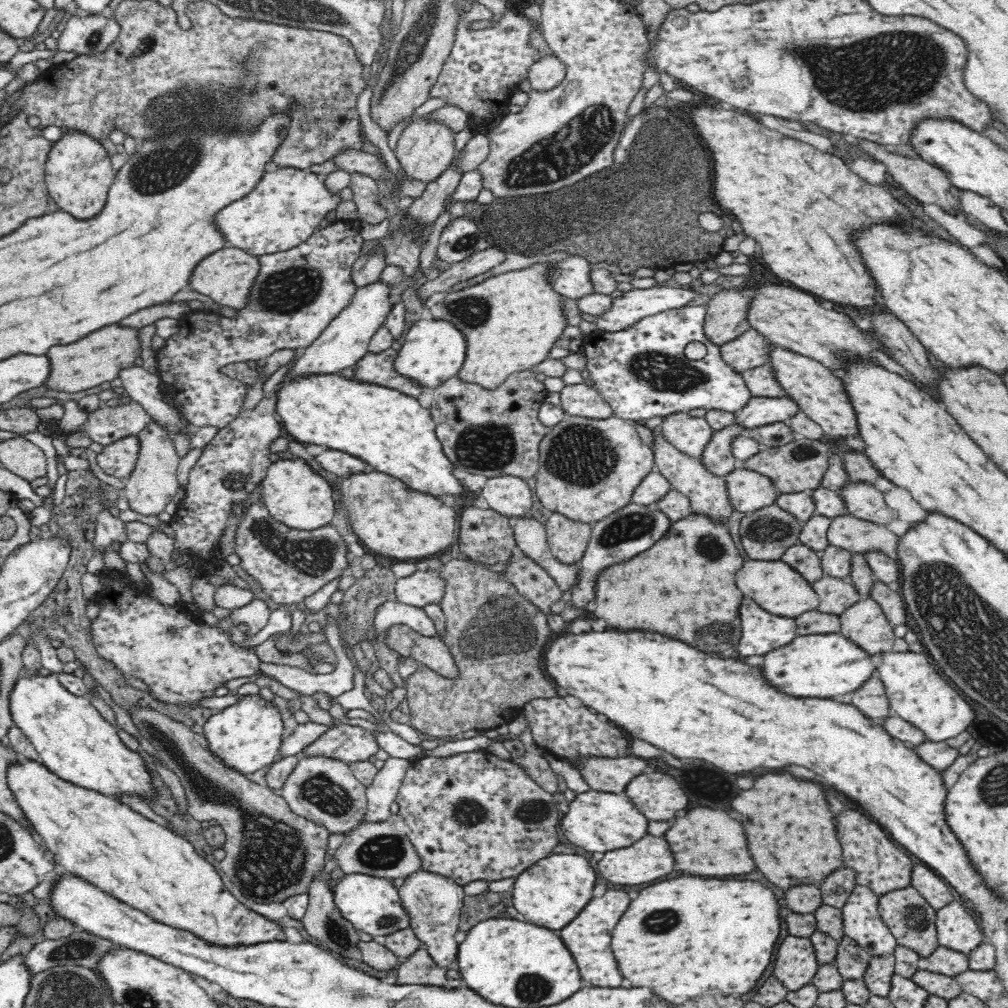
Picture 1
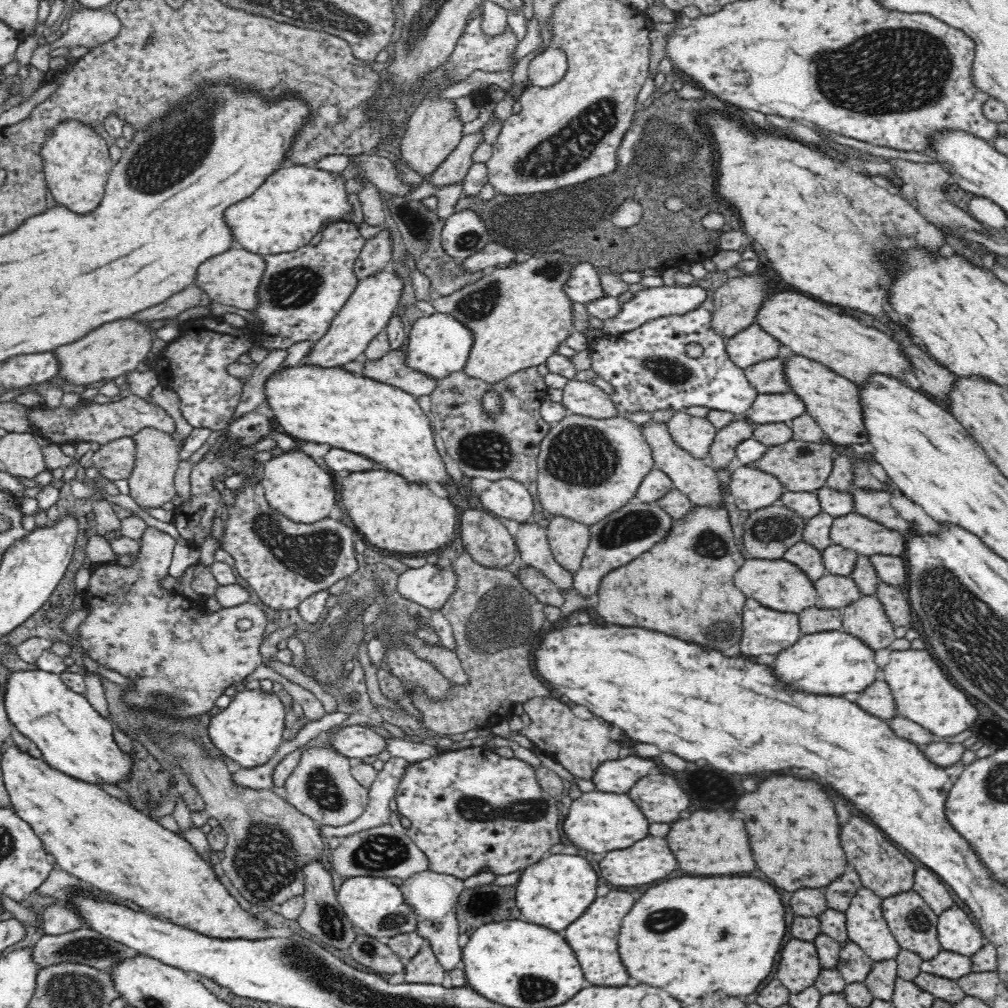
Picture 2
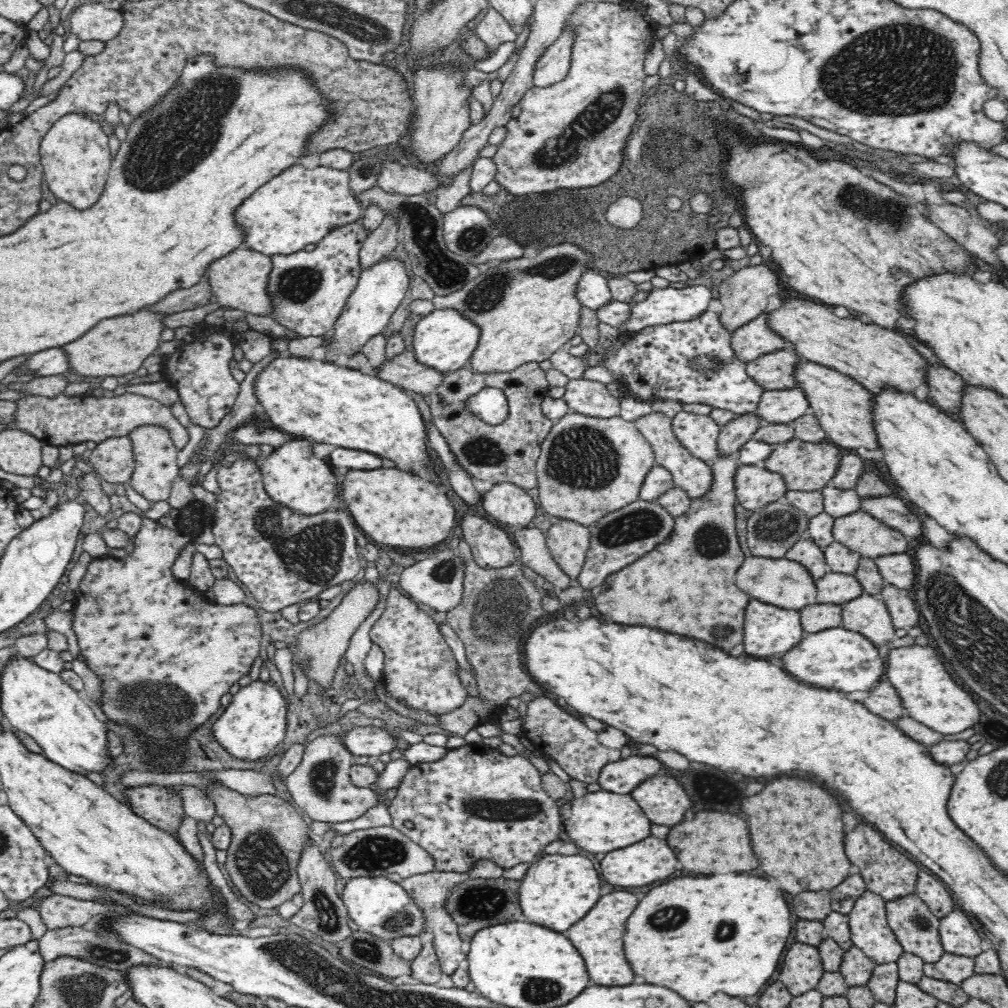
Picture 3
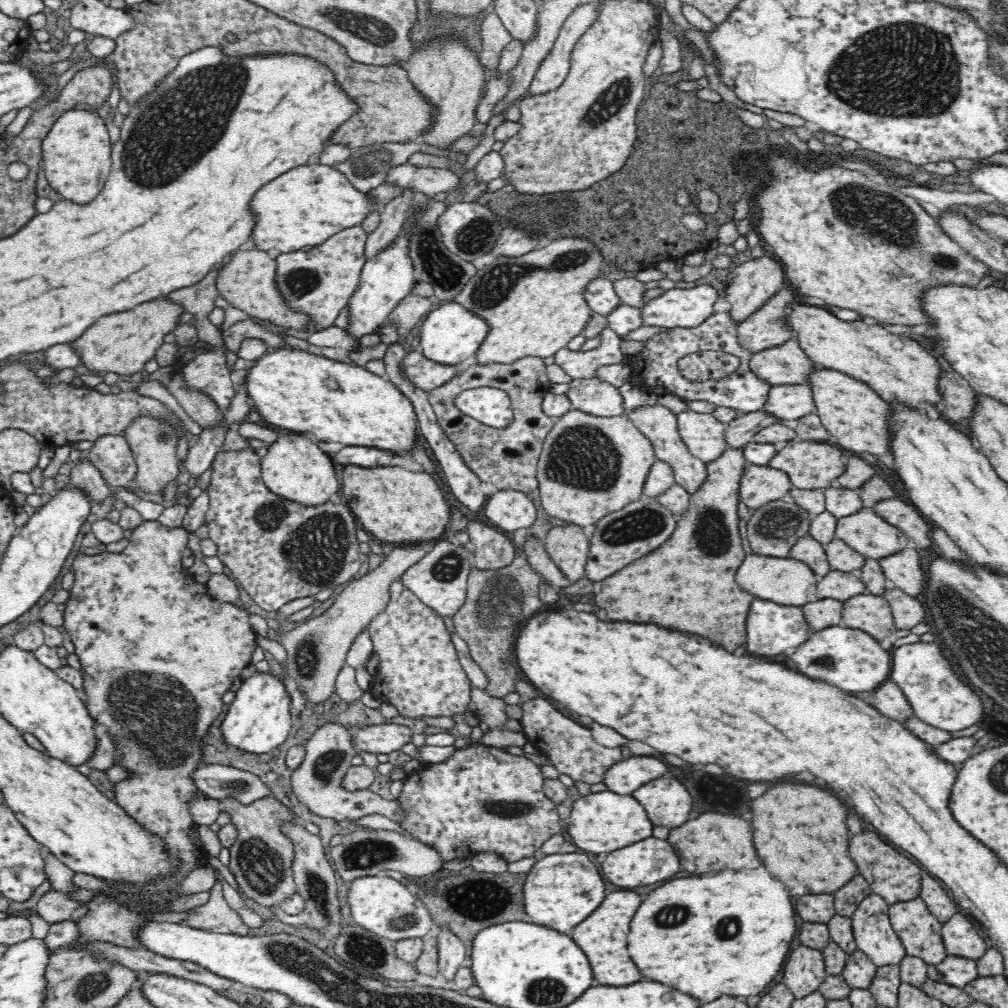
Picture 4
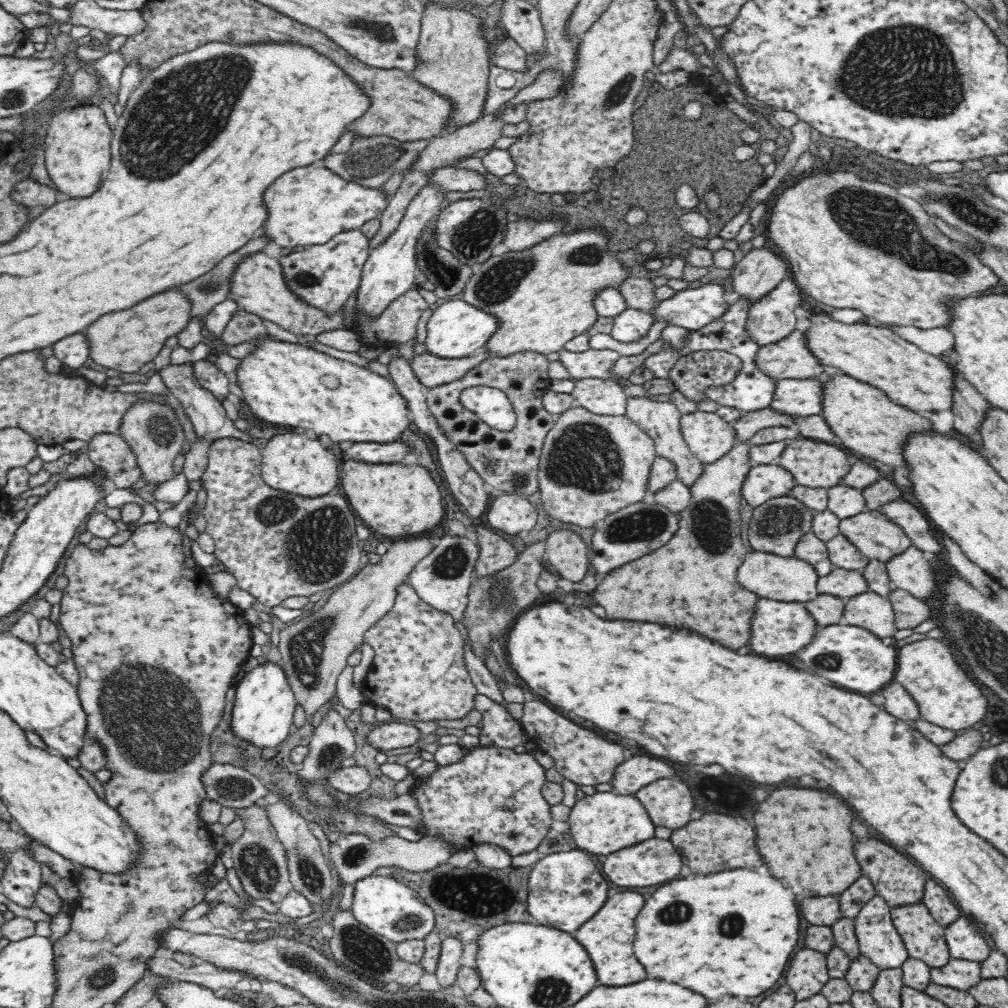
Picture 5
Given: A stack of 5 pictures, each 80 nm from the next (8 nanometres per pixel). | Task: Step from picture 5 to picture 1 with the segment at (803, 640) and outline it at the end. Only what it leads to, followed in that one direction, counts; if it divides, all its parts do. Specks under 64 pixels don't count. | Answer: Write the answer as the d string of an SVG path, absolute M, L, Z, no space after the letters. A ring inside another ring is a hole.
M750 598L742 600L740 620L742 640L738 644L738 652L742 656L768 654L799 636L795 618L770 614Z

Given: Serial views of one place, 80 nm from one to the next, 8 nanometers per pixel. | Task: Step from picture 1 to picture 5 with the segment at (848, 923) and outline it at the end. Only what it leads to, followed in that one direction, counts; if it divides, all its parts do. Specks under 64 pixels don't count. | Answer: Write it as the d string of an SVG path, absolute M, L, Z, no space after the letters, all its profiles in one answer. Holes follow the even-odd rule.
M880 896L869 900L855 918L855 935L861 954L881 969L895 969L908 960L909 953L894 926L891 906Z

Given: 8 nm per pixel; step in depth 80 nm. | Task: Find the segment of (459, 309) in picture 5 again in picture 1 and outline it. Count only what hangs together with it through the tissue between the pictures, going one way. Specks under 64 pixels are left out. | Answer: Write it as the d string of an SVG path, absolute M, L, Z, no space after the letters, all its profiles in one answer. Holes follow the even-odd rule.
M433 318L414 321L404 336L404 344L395 360L396 371L402 376L415 380L425 388L436 388L444 382L458 376L466 358L467 342L464 333L449 320Z

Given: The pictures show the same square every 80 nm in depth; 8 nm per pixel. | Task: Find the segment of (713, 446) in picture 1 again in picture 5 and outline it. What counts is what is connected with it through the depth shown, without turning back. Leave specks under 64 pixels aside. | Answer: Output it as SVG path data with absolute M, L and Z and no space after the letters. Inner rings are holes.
M766 407L758 411L744 412L740 420L734 421L732 426L735 428L738 442L742 443L763 428L795 427L796 420L794 416Z

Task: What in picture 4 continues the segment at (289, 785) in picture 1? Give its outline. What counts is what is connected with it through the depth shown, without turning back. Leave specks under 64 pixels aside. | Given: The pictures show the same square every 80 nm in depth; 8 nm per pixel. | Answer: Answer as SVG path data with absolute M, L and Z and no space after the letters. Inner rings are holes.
M331 721L318 727L305 744L305 757L291 774L291 788L297 799L305 804L312 814L322 818L333 818L342 821L357 821L369 814L382 814L386 818L400 824L407 815L399 799L386 800L372 791L348 791L340 782L346 770L350 768L350 760L358 754L353 736L346 727Z

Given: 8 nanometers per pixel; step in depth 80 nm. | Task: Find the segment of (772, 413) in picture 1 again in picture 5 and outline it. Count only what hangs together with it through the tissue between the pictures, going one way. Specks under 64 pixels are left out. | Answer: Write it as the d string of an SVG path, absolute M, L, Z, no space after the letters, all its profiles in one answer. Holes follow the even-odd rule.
M814 378L778 380L770 407L796 418L820 415L824 387L825 382Z

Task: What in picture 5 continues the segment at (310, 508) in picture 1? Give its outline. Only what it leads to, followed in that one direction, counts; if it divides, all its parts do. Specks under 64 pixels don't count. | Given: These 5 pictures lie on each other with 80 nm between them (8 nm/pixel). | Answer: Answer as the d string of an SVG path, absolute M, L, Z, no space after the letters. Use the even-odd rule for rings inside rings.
M303 431L300 434L270 432L268 442L261 453L261 475L272 488L314 498L328 494L330 490L334 490L334 484L338 484L336 454L323 448L318 438L310 438Z

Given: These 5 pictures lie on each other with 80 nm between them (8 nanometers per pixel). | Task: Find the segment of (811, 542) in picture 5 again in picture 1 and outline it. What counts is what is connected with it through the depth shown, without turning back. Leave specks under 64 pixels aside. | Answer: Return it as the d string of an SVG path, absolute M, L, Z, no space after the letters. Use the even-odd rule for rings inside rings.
M797 543L788 548L782 555L781 560L789 564L798 573L801 573L806 578L806 581L810 582L810 585L821 580L824 576L819 552L812 550L804 544Z

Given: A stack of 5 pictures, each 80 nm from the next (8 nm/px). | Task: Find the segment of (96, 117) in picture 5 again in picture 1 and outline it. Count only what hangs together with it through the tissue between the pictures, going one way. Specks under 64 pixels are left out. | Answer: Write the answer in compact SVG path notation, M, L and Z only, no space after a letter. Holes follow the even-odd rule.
M63 131L62 137L53 142L48 152L44 183L49 196L62 210L80 220L88 220L102 210L115 171L108 152L98 140L80 131Z

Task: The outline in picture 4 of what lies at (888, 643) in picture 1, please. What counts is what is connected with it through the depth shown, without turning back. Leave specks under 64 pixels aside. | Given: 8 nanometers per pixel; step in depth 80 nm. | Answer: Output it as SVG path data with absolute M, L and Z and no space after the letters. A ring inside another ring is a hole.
M867 592L843 602L841 622L848 628L859 628L860 630L863 630L874 637L878 642L884 640L886 637L894 638L895 633L897 632L897 628L893 623L893 614L890 604L883 596L875 596L875 594Z

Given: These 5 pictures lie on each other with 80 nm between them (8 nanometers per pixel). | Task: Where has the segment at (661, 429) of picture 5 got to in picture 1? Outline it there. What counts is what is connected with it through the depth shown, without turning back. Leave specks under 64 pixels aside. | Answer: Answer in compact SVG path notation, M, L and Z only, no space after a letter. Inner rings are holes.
M659 427L651 431L654 469L662 473L670 481L672 489L684 493L689 498L694 513L705 514L710 518L726 522L732 508L730 507L731 501L727 493L725 477L718 476L708 470L701 458L697 459L680 452L663 437Z

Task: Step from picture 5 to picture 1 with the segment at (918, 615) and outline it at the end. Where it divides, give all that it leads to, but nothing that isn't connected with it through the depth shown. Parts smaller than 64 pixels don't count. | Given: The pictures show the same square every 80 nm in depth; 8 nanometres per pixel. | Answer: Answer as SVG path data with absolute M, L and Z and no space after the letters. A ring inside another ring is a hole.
M876 581L872 586L870 595L880 605L889 623L894 628L900 626L900 624L906 625L906 603L904 603L901 592L896 586L889 586L884 582Z

